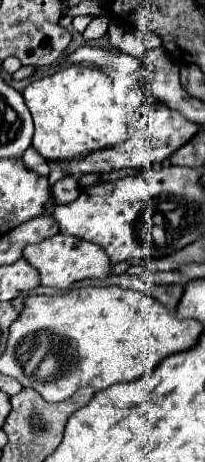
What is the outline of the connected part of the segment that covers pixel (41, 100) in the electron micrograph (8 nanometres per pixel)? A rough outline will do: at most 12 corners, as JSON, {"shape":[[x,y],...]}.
{"shape":[[71,65],[23,89],[45,159],[129,137],[111,77]]}

